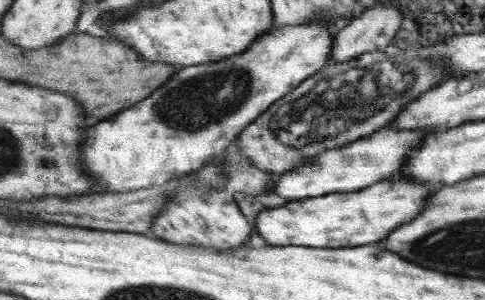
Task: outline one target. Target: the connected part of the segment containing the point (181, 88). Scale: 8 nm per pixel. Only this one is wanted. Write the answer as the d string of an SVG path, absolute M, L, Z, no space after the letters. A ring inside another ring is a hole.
M322 21L287 25L279 29L273 26L241 53L223 58L217 63L203 63L181 69L179 75L175 75L167 87L155 91L151 99L145 99L123 115L103 121L91 129L91 139L85 147L87 155L83 155L87 159L87 171L95 175L105 191L125 193L149 189L153 185L165 185L205 167L217 154L227 151L246 126L258 119L272 103L331 64L330 49L334 45L334 35L335 31L330 31L330 27Z

